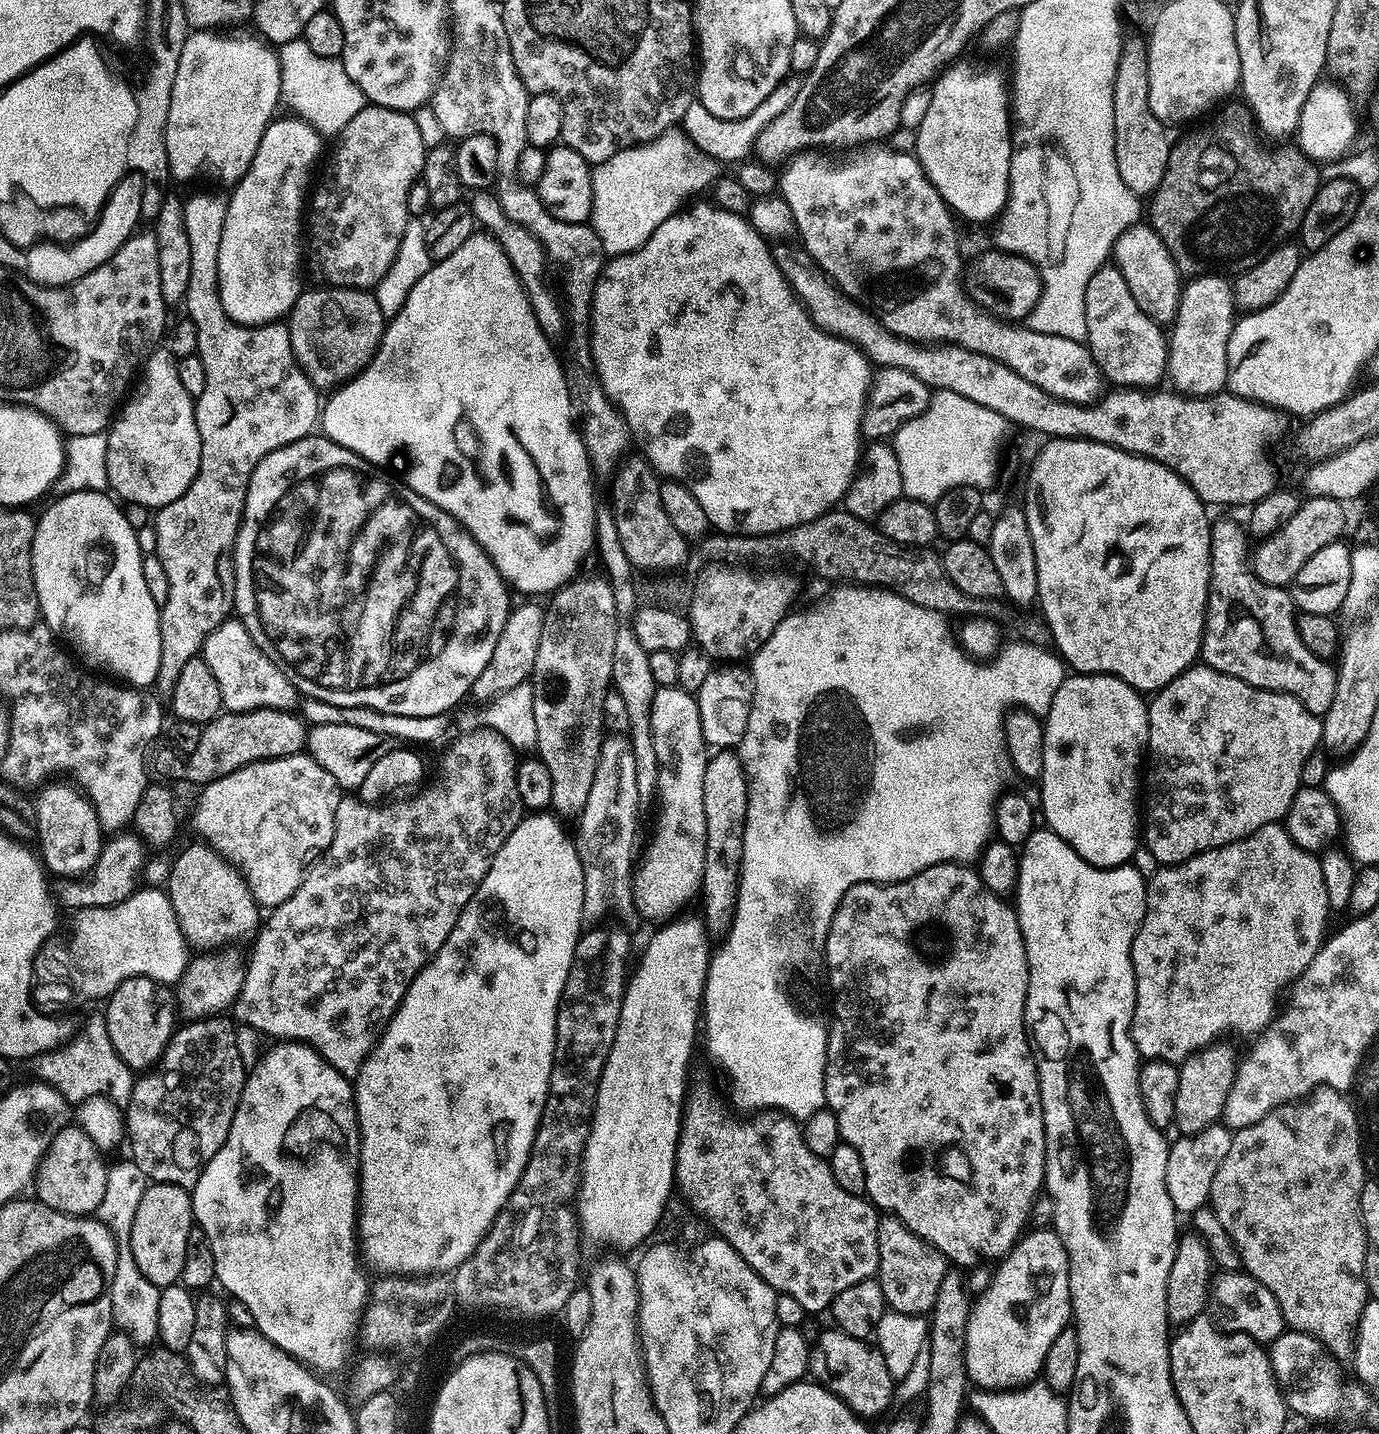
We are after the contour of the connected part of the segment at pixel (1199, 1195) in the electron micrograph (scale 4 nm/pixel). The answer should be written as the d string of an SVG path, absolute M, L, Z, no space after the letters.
M1217 1122L1194 1136L1181 1135L1172 1140L1166 1162L1166 1190L1170 1190L1170 1202L1174 1202L1177 1213L1191 1214L1205 1207L1210 1200L1210 1186L1218 1166L1229 1153L1233 1129Z

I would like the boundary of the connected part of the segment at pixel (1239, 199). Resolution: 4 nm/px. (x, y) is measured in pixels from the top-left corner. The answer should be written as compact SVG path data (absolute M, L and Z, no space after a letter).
M1243 107L1240 108L1226 109L1217 120L1210 121L1205 128L1200 128L1197 132L1192 132L1189 136L1184 136L1181 140L1177 139L1173 143L1170 162L1166 166L1166 174L1162 178L1158 190L1150 198L1152 205L1149 208L1147 205L1147 219L1150 221L1152 229L1158 234L1158 238L1162 238L1162 242L1166 242L1166 250L1170 250L1170 254L1178 266L1181 277L1191 278L1203 276L1211 273L1213 270L1228 270L1224 268L1243 270L1254 267L1266 253L1271 252L1277 244L1285 243L1291 237L1288 235L1291 232L1293 235L1299 229L1302 218L1306 214L1306 210L1310 206L1314 194L1320 189L1322 175L1320 176L1319 170L1316 169L1319 167L1309 160L1300 151L1299 147L1292 146L1292 148L1282 148L1278 152L1267 152L1266 149L1256 144L1255 138L1252 137L1252 132L1254 133L1253 121L1250 119L1249 113Z

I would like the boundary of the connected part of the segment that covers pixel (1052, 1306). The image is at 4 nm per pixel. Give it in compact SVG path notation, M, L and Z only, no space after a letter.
M1040 1226L1035 1229L1037 1232L1029 1231L1020 1237L1016 1247L1008 1253L1007 1256L999 1263L996 1273L992 1276L992 1281L988 1284L988 1290L980 1301L975 1301L968 1313L968 1328L964 1331L964 1361L966 1362L966 1370L968 1371L968 1379L977 1389L980 1390L1011 1390L1025 1384L1033 1383L1044 1371L1044 1359L1050 1350L1050 1346L1054 1346L1054 1338L1058 1338L1058 1334L1062 1334L1062 1330L1069 1327L1072 1320L1072 1299L1070 1298L1070 1262L1066 1254L1066 1246L1060 1235L1051 1227Z

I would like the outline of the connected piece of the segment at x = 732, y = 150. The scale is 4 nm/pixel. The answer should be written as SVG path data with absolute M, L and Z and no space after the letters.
M796 74L785 76L784 81L776 86L770 96L754 108L750 114L733 120L718 118L717 115L710 114L710 111L706 110L706 106L693 102L690 110L686 110L684 115L682 131L687 134L697 149L703 155L709 156L711 160L721 161L725 165L732 163L735 165L737 162L747 161L753 155L758 136L794 102L794 98L798 98L801 81L801 77Z

